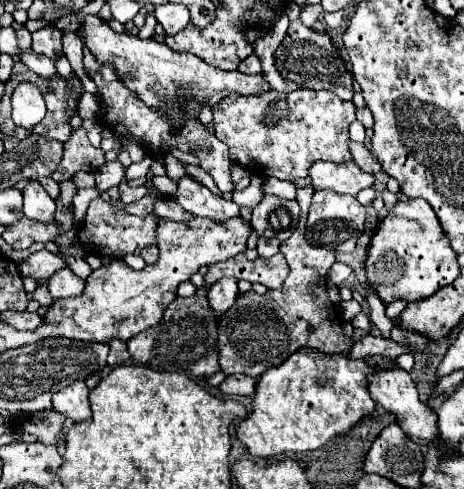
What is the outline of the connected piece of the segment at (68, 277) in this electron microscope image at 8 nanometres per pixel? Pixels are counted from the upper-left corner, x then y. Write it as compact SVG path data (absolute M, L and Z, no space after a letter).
M61 269L57 273L53 273L47 281L47 289L49 293L57 299L57 297L77 297L83 293L85 289L85 279L77 277L73 271L69 269Z

